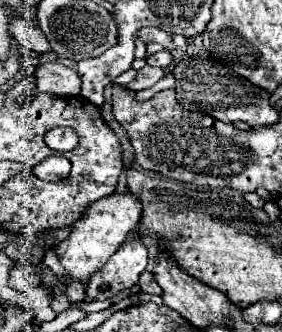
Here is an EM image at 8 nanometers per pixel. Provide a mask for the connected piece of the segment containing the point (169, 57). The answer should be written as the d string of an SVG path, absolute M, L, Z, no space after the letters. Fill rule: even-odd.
M161 50L161 52L157 52L157 54L153 54L153 56L149 56L147 58L147 64L151 64L151 66L163 66L163 68L167 68L167 66L171 66L173 64L173 54L171 52L167 52L167 50Z

